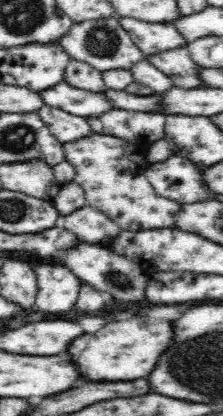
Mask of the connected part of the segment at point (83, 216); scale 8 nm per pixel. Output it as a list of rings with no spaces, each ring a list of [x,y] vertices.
[[[86,205],[72,212],[65,217],[65,228],[82,241],[91,244],[109,242],[122,231],[107,215],[91,206]]]

